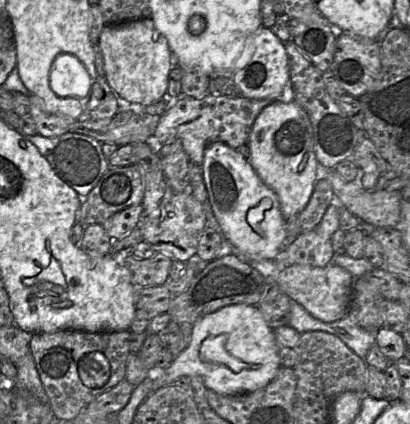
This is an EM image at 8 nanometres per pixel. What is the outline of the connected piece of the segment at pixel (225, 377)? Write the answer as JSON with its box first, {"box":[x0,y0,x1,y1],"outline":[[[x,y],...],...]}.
{"box":[147,304,281,395],"outline":[[[234,304],[207,314],[195,322],[188,346],[161,372],[155,371],[159,369],[158,367],[149,369],[147,377],[157,382],[157,388],[160,388],[173,384],[181,376],[200,376],[207,390],[221,395],[240,395],[267,386],[275,378],[280,367],[281,362],[274,331],[266,323],[260,309],[254,305]]]}

